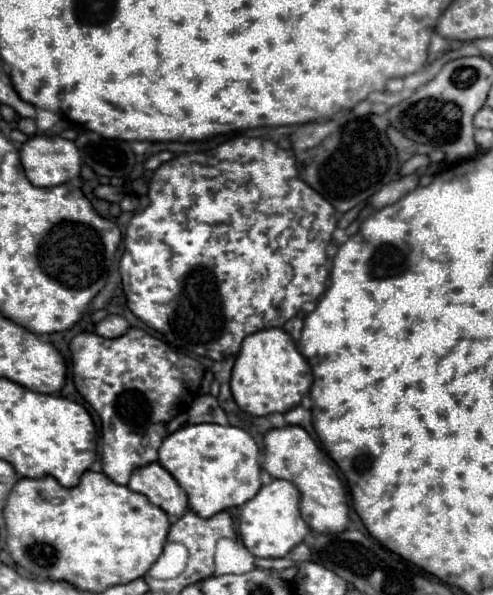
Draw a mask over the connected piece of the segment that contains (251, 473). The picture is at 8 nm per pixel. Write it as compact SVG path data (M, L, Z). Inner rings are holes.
M186 424L172 432L158 450L158 462L186 490L190 508L202 518L222 510L242 506L260 490L258 446L254 438L236 426L220 424Z

